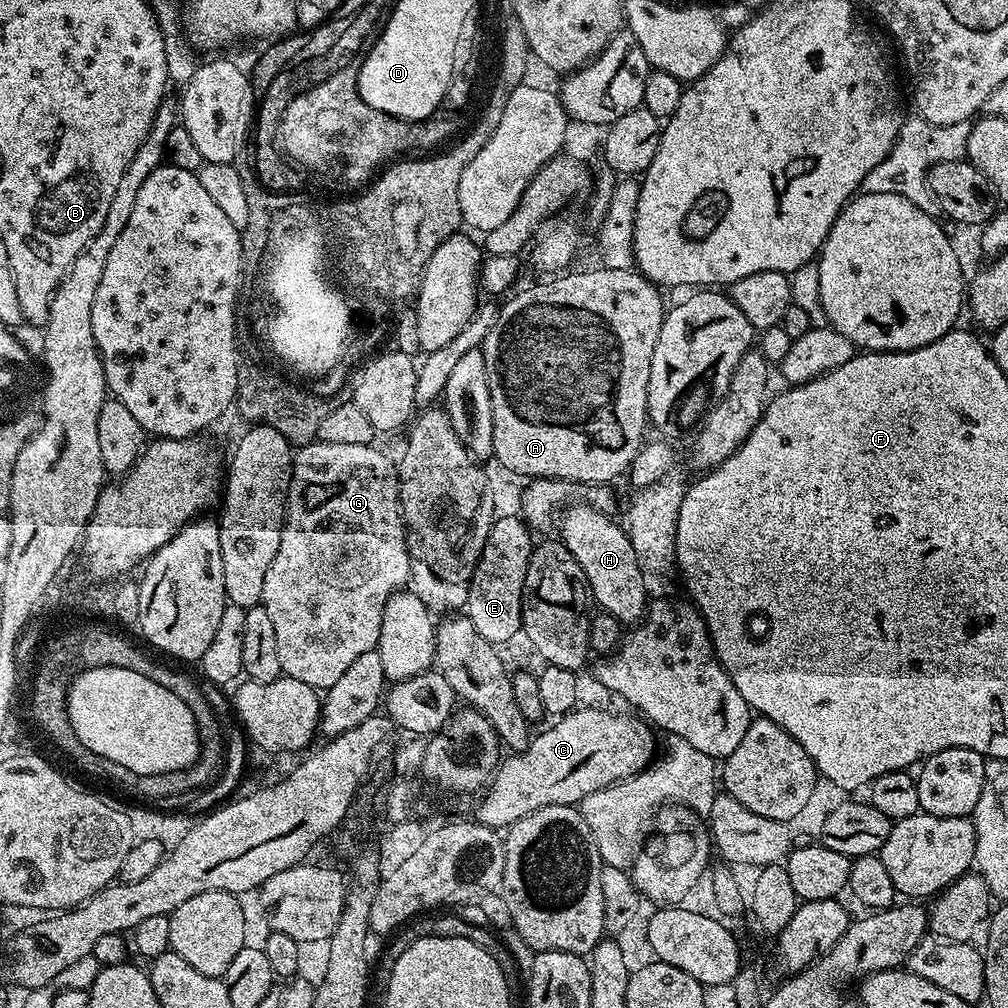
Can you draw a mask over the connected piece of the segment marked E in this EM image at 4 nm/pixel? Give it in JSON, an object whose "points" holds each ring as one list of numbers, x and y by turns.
{"points":[[497,515,493,519,482,554,476,559,466,605,468,620,474,622,474,630,478,630,486,642,499,646,522,632,522,594,526,566,534,547,532,537,528,524,519,515]]}

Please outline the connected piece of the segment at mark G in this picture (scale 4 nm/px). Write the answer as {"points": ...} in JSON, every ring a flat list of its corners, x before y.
{"points":[[311,442,305,444,304,447,297,447,294,452,294,463,292,465,292,477,290,478,290,490,288,491,288,508,284,512,284,528,282,530,282,542,278,542,278,554,274,554,274,562,270,562,270,570,266,570,266,582,262,586,262,594,264,599,262,607,266,610,266,614,270,614,270,618,274,621,274,635,278,638,278,659,282,662,282,673,290,678,298,678,298,682,306,682,312,688,317,690,327,690,330,686,334,686,334,682,338,682,338,678,342,678,342,674,346,672,346,666,350,666,350,662,354,662,354,658,358,658,358,654,373,651,380,637,380,627,382,626,382,610,388,597,393,591,401,586,409,583,412,575,412,558,408,555,408,541,404,534,404,515,400,509,400,474,394,460,391,460,384,452,379,452,376,446,372,444,363,444,362,446,341,446,334,442]]}

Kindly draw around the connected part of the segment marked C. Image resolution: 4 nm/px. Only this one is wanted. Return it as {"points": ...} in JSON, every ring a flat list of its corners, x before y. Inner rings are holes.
{"points":[[576,706,560,716,552,722,556,724,529,739,525,752,508,754,501,759,492,783,483,793,480,809,474,812,475,819,504,830,534,810,551,804,576,806,586,794,594,794,594,790,637,776,657,755,657,733,639,715,631,715],[612,752,628,752,628,756,612,756]]}

